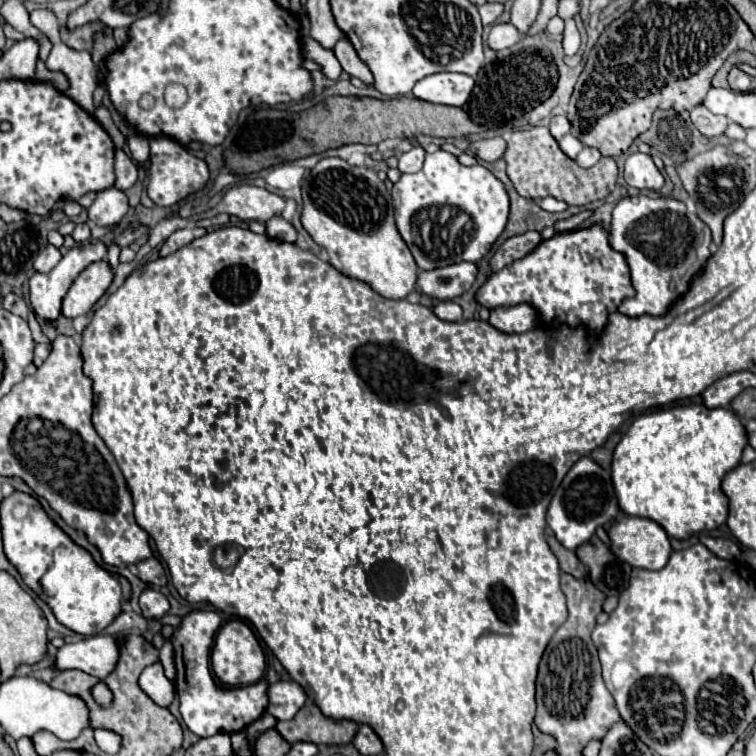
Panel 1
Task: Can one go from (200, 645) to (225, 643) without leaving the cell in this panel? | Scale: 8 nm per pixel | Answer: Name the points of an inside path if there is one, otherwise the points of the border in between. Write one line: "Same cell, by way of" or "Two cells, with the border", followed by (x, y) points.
Two cells, with the border (224, 621), (216, 634), (216, 639), (212, 646), (210, 656), (212, 674), (220, 684), (231, 687), (252, 685), (263, 677)

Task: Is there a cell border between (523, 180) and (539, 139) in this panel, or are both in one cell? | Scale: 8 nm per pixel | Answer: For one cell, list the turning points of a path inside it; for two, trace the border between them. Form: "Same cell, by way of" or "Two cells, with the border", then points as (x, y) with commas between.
Same cell, by way of (530, 160)

